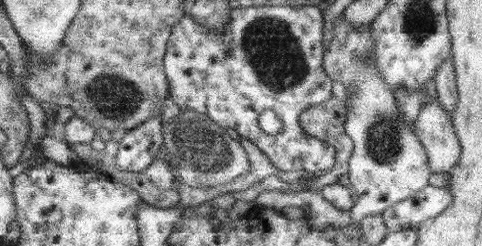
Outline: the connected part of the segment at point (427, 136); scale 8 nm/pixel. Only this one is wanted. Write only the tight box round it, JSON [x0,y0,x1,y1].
[413,100,460,173]

